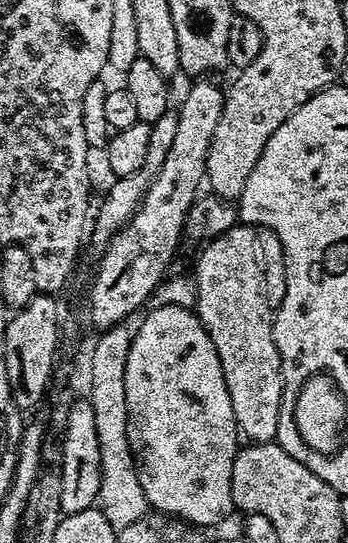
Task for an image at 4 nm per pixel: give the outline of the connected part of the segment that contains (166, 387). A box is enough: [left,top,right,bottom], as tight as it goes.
[124,305,238,526]

